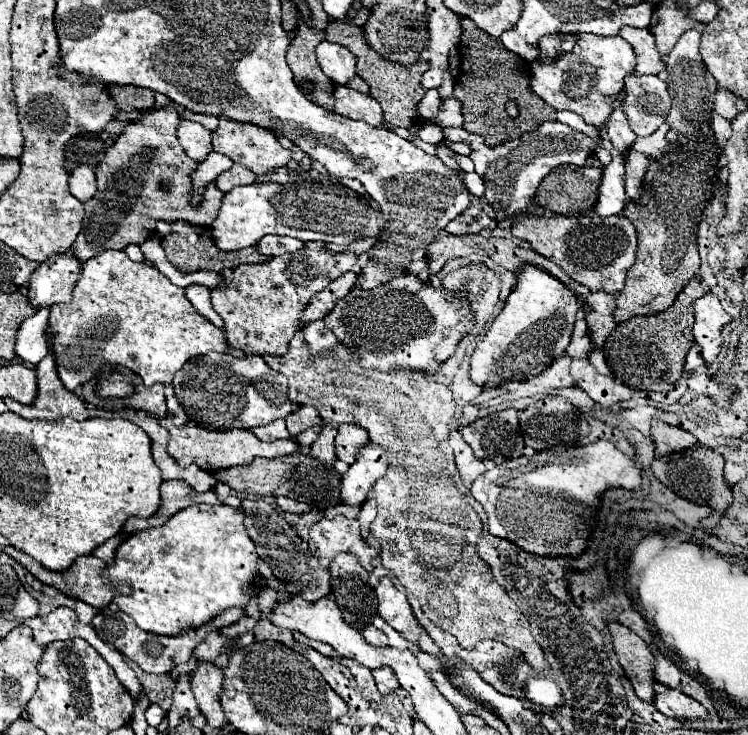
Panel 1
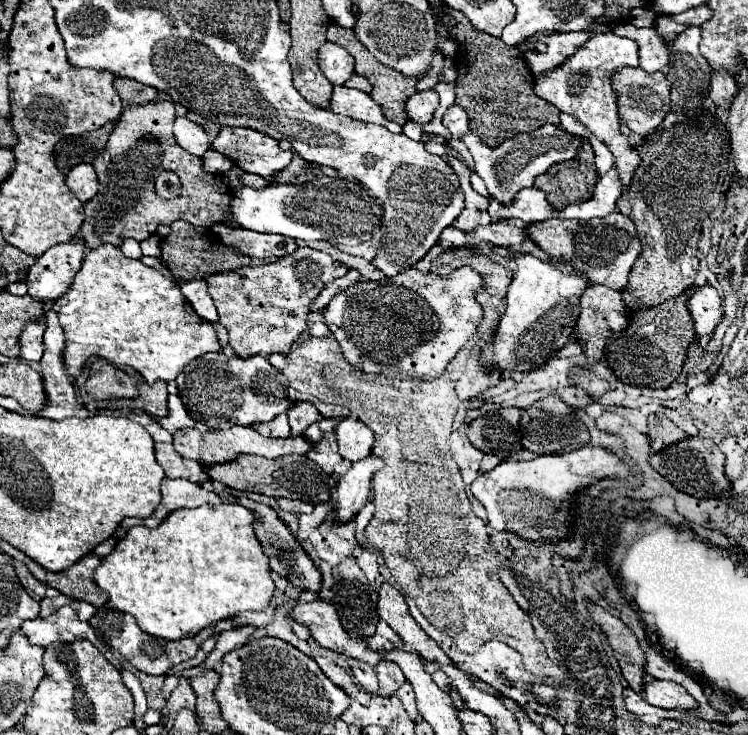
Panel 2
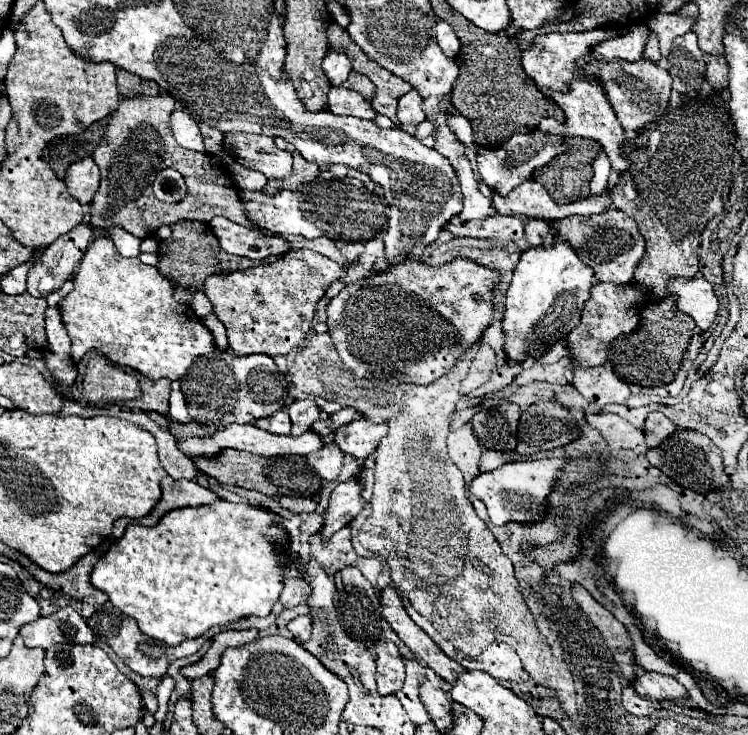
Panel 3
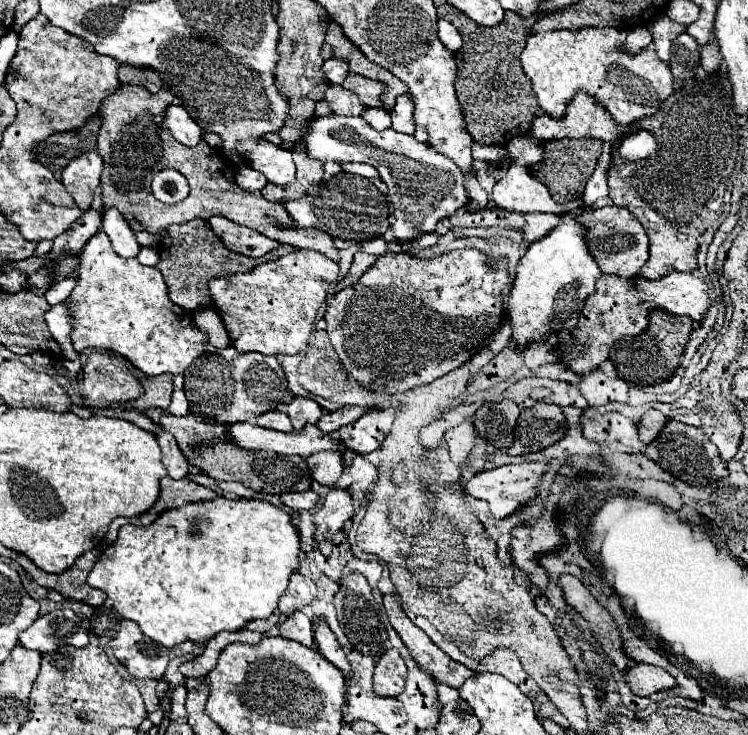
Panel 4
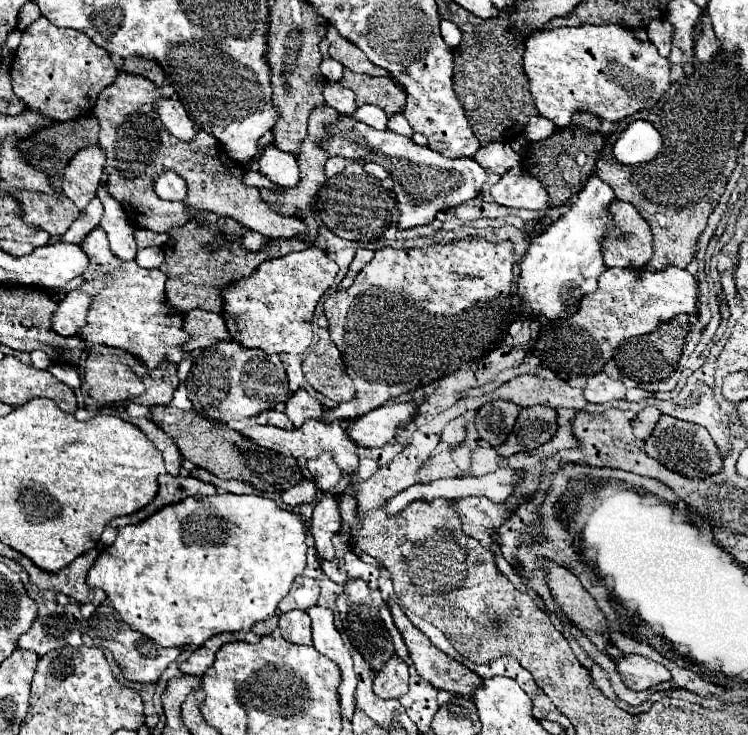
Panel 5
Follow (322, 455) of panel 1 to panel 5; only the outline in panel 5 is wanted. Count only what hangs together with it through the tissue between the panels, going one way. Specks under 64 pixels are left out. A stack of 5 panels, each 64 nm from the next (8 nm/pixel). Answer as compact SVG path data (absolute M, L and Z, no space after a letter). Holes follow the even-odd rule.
M320 456L316 460L308 460L308 470L310 470L318 490L322 490L322 492L332 492L334 486L342 478L342 472L336 466L336 462L332 460L332 456Z

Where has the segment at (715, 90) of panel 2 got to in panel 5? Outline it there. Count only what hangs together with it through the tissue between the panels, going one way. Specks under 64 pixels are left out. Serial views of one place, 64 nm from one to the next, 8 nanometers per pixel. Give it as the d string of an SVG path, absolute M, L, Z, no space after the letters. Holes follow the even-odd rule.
M702 14L696 22L696 34L694 34L694 52L700 62L708 62L718 52L718 38L712 30L712 22L708 14Z

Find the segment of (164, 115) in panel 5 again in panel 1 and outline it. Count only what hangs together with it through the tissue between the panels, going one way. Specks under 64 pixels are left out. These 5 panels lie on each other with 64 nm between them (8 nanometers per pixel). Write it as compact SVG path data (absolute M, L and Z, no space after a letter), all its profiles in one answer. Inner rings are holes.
M182 118L178 124L178 140L186 154L196 162L202 162L206 154L212 152L212 132L196 122Z

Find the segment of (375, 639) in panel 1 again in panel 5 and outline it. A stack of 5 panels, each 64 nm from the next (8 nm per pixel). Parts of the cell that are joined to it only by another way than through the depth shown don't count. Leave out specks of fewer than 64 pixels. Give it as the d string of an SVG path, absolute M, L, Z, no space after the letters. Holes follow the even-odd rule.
M400 658L388 660L374 678L374 694L378 698L398 700L408 692L408 666Z

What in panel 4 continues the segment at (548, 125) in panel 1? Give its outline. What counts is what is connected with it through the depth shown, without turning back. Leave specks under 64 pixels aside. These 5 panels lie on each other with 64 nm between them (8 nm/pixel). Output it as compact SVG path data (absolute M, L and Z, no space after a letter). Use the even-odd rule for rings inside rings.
M516 136L508 144L508 152L514 164L532 166L538 160L542 160L542 140L536 140L530 136Z

